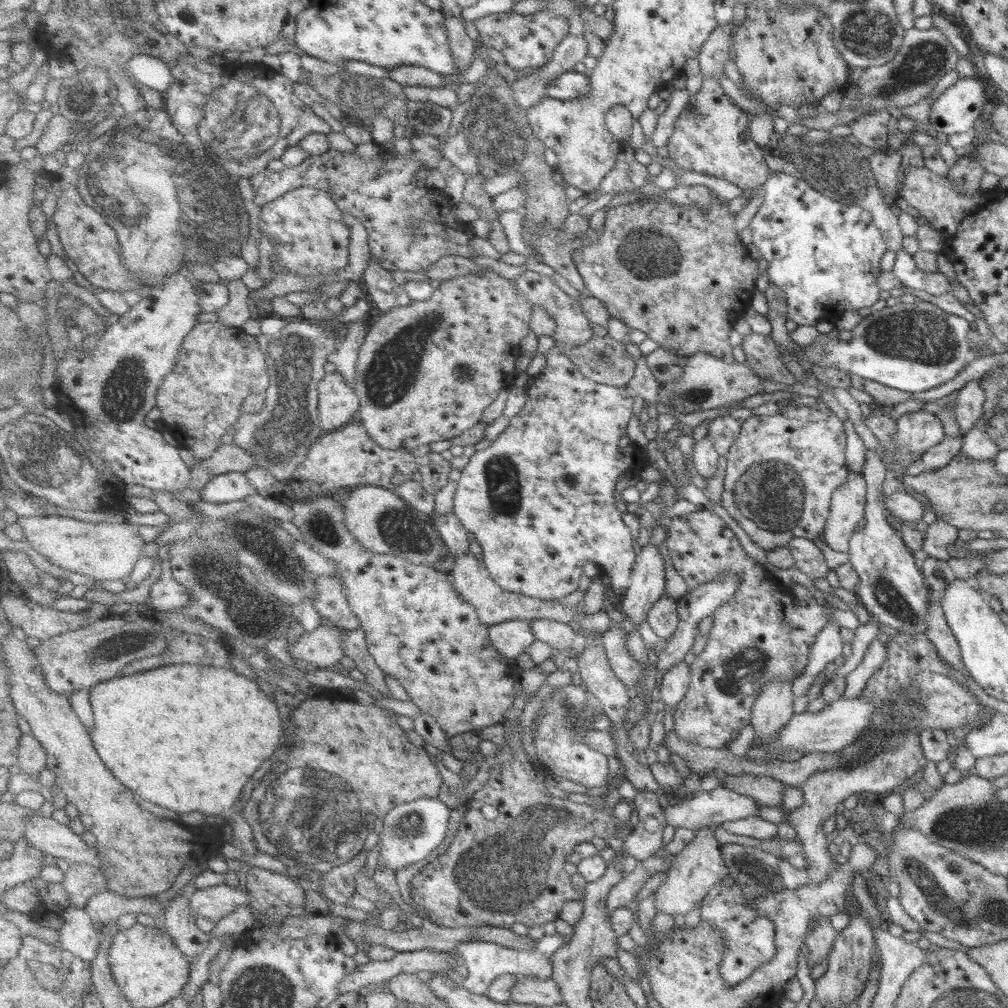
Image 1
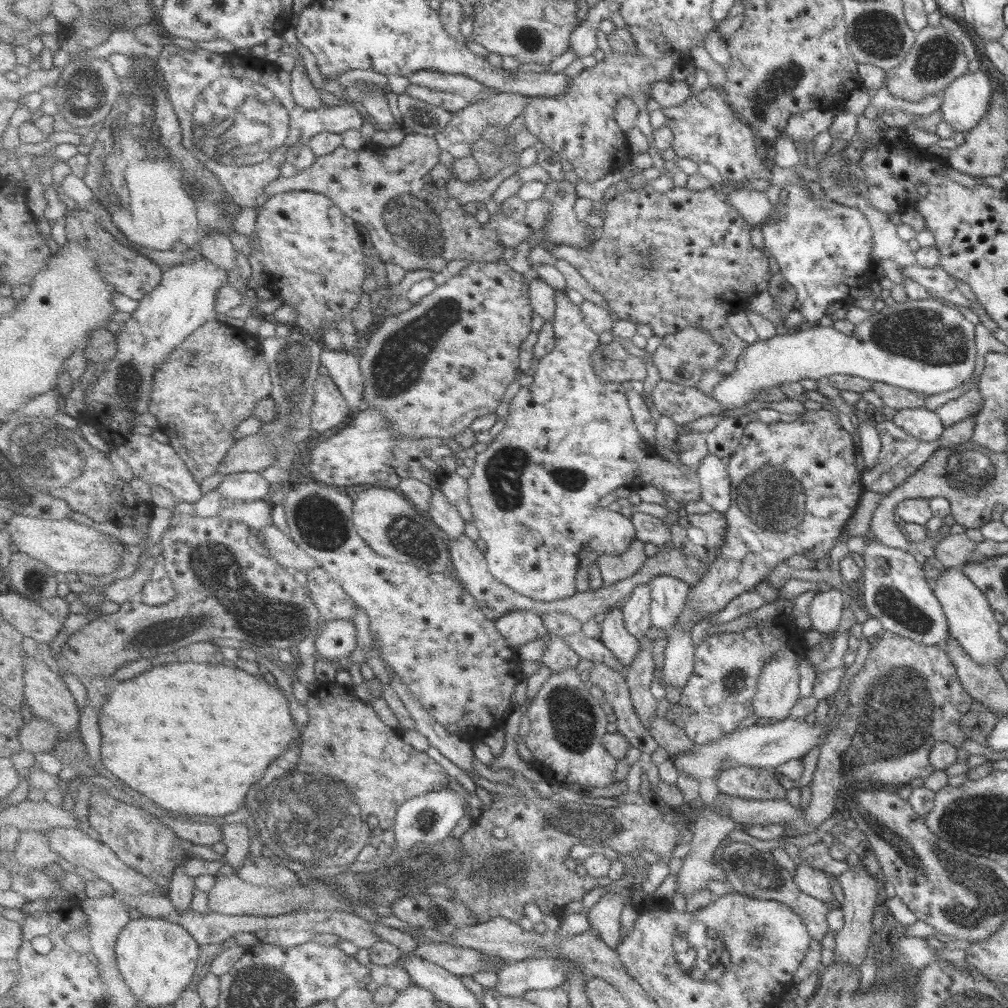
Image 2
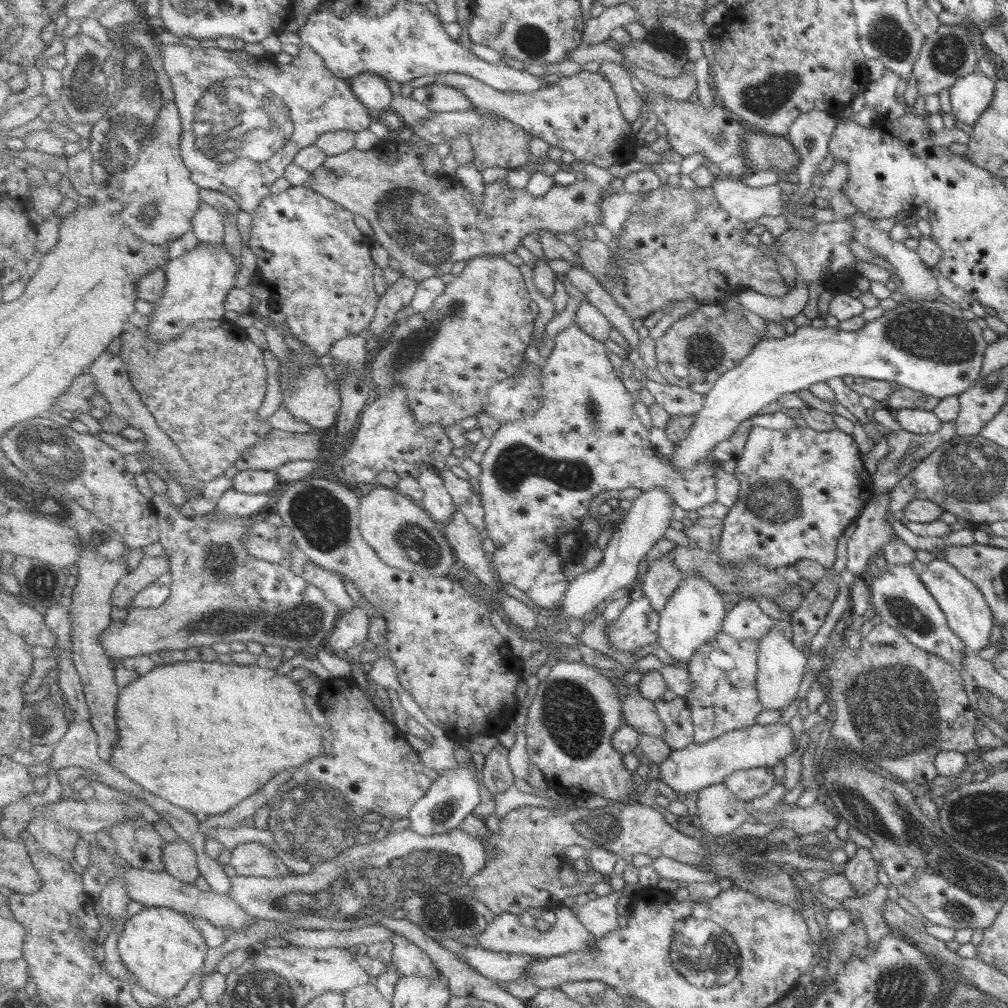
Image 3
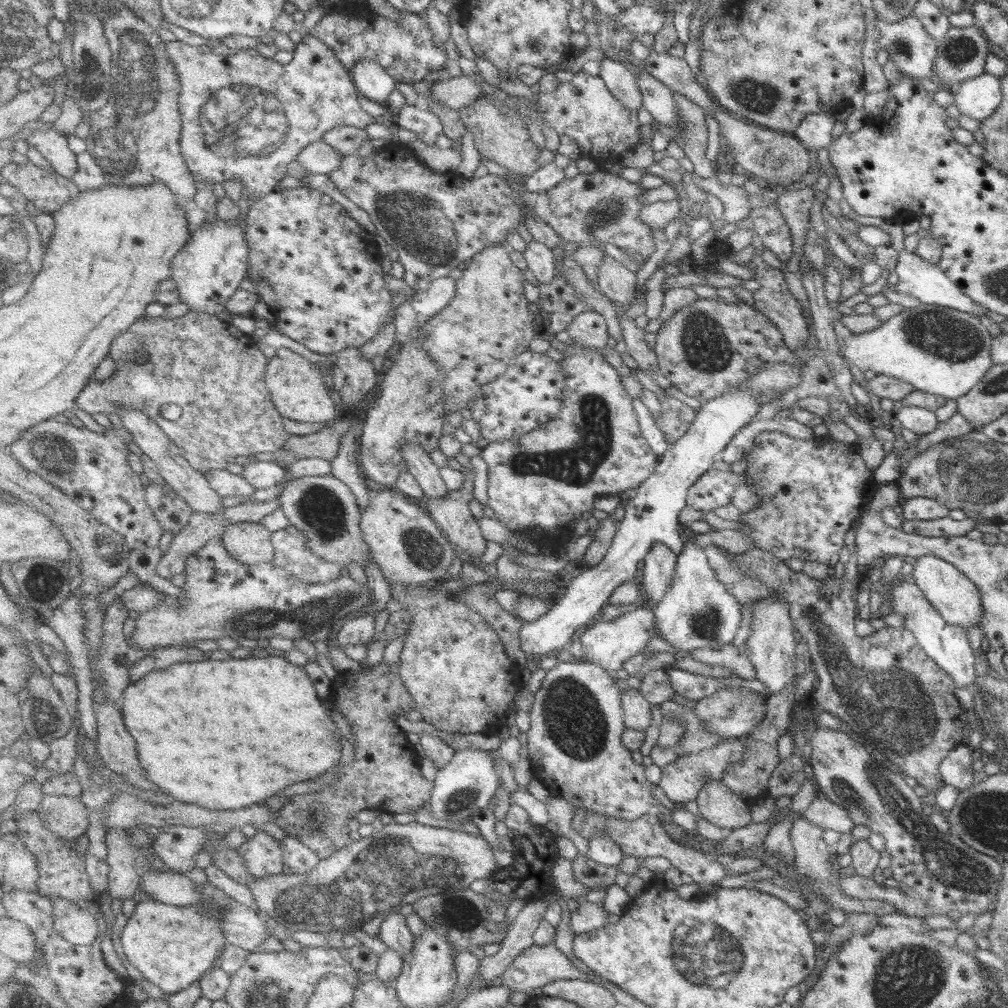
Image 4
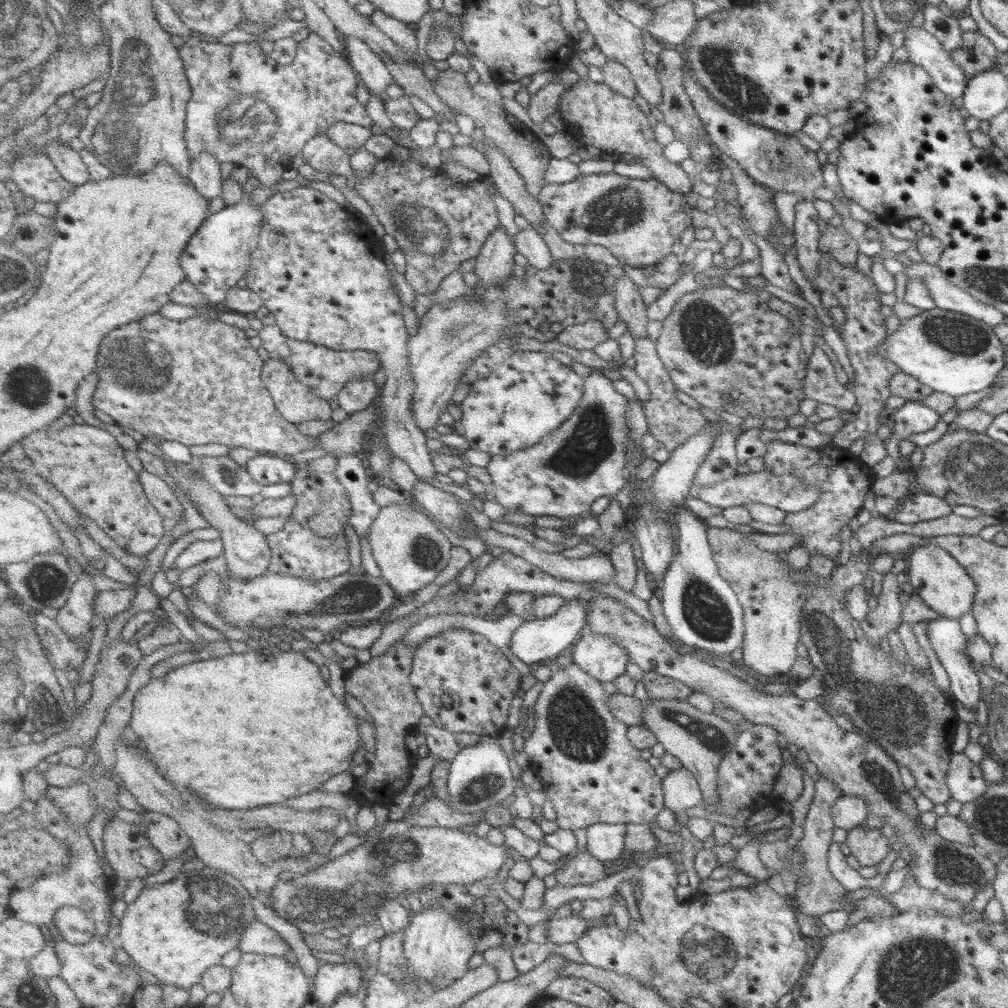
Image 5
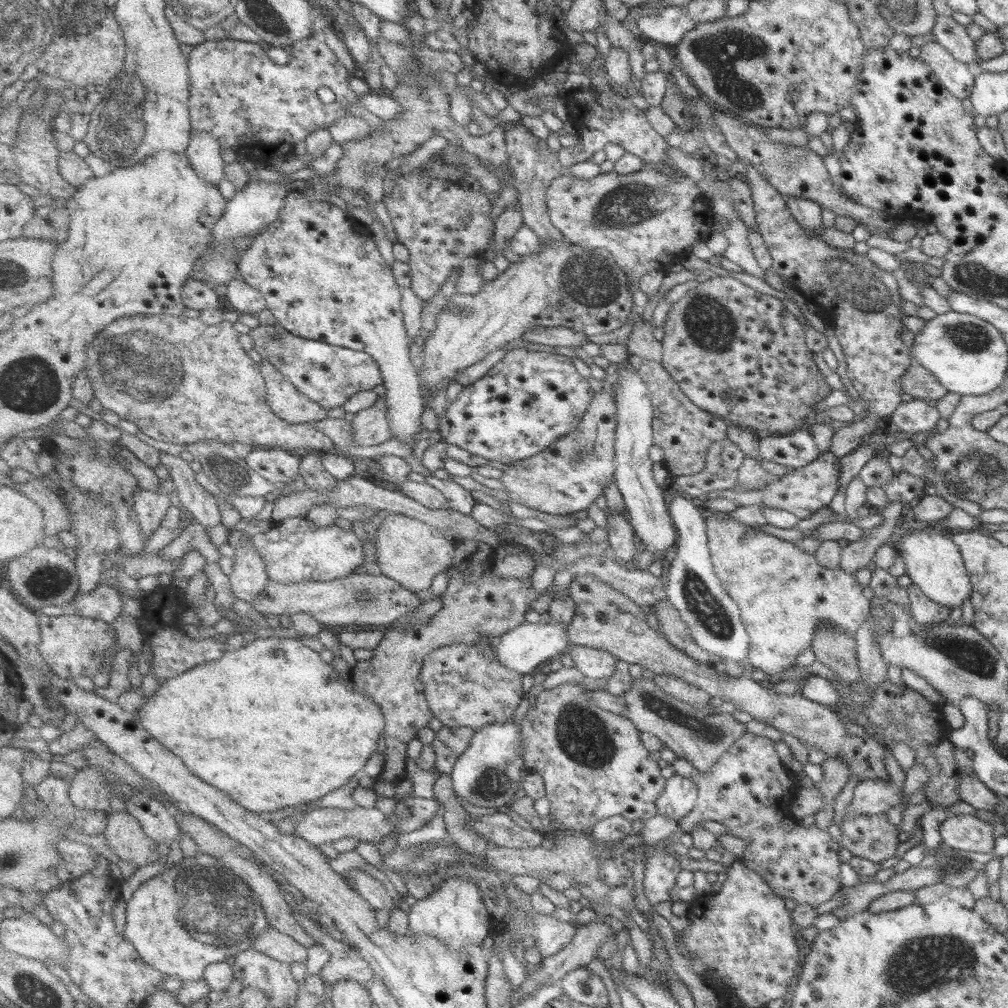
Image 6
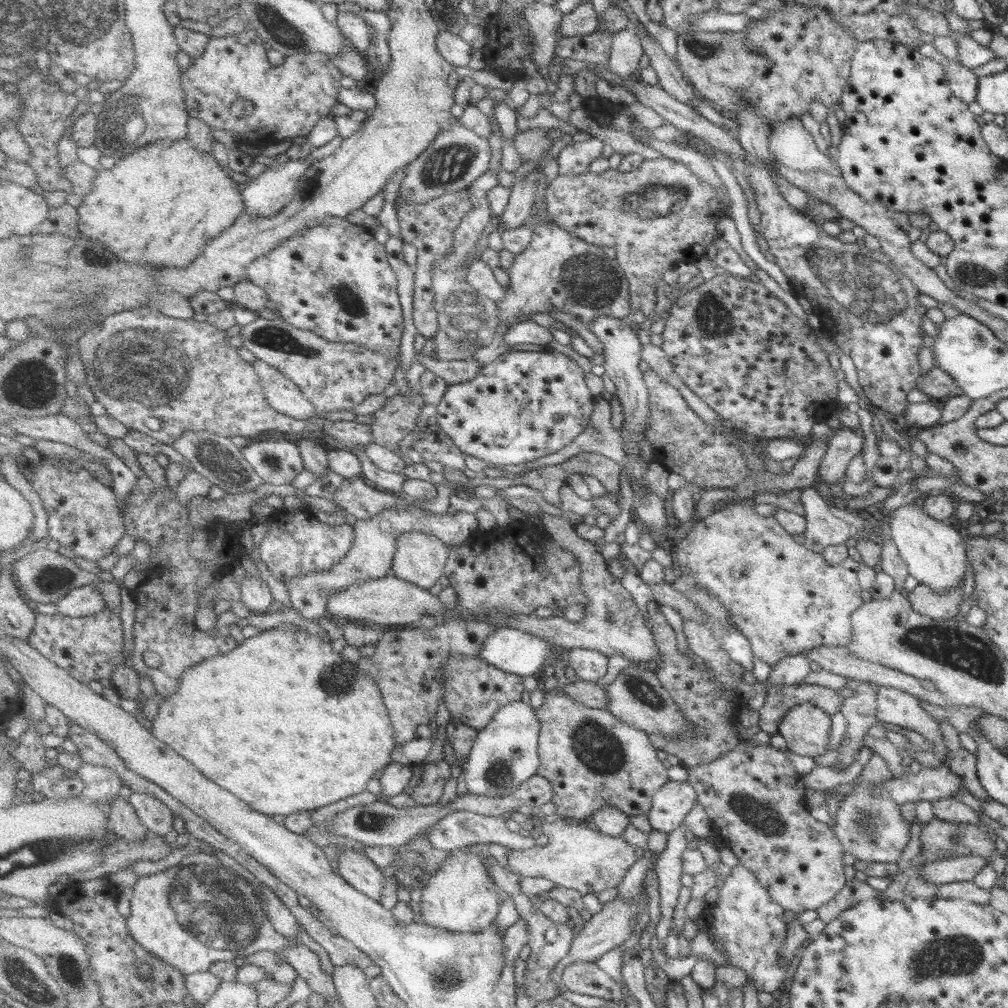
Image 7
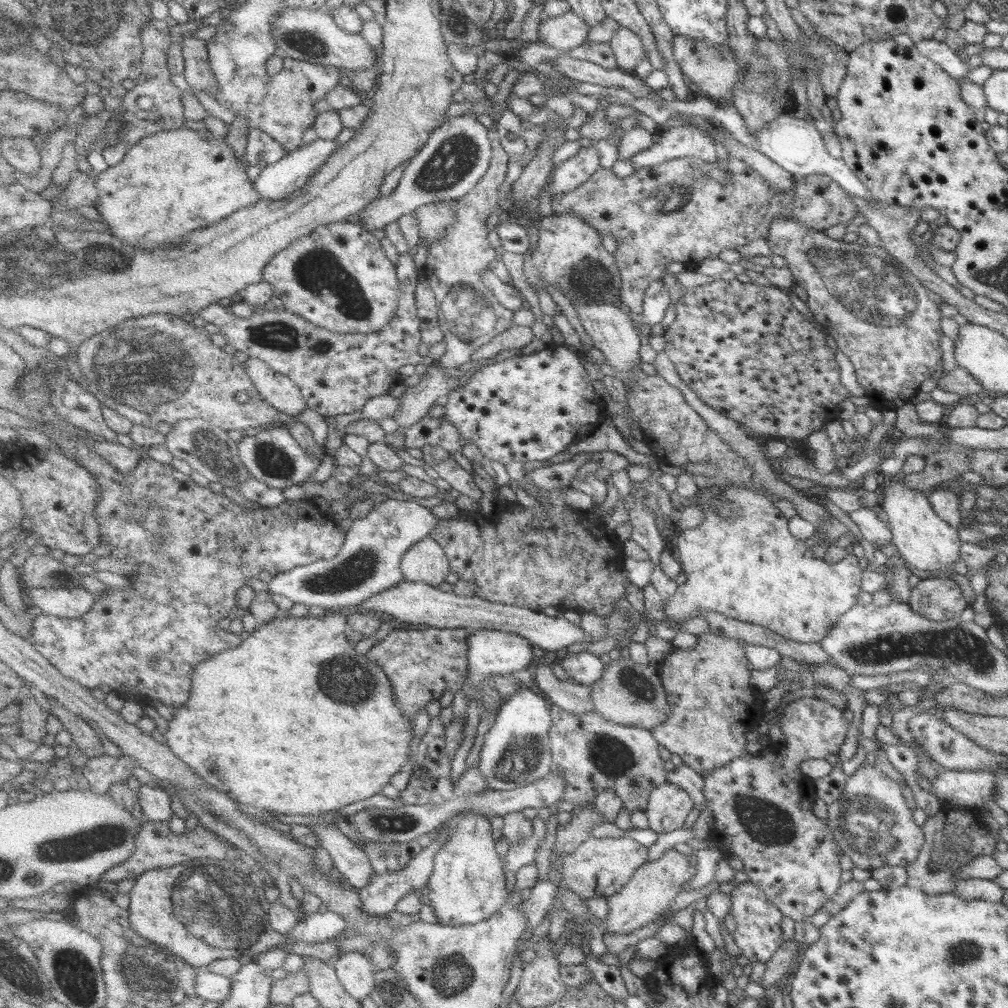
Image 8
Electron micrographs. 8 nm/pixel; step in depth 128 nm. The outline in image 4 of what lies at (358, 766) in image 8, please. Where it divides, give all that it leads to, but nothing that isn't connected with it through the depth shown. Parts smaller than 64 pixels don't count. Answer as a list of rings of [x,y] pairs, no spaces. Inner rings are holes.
[[[271,651],[267,658],[250,657],[247,660],[238,658],[230,660],[207,660],[206,662],[184,662],[165,670],[154,671],[146,678],[131,683],[125,692],[124,713],[126,726],[136,738],[140,758],[148,776],[161,786],[166,794],[175,796],[182,802],[200,805],[212,810],[240,810],[246,807],[265,803],[272,796],[278,796],[288,786],[298,782],[314,781],[324,776],[329,770],[341,766],[342,762],[342,729],[332,720],[328,709],[332,707],[331,700],[320,698],[312,678],[306,668],[292,664],[282,653]]]

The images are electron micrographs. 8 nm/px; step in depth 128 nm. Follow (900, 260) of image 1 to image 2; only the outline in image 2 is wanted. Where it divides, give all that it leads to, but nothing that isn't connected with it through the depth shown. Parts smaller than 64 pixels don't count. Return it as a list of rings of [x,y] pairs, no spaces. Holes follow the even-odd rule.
[[[914,264],[900,269],[914,282],[920,284],[922,288],[926,288],[932,299],[944,300],[944,302],[950,302],[950,304],[955,303],[956,306],[962,306],[962,308],[971,308],[970,301],[956,287],[955,279],[941,266],[924,268]]]

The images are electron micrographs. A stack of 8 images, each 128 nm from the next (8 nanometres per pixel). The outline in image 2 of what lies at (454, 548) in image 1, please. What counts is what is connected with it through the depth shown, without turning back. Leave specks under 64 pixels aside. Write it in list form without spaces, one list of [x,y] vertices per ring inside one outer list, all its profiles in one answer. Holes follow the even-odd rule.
[[[435,489],[428,516],[439,524],[452,539],[460,538],[466,532],[467,520],[461,515],[459,508],[450,502],[442,489]]]

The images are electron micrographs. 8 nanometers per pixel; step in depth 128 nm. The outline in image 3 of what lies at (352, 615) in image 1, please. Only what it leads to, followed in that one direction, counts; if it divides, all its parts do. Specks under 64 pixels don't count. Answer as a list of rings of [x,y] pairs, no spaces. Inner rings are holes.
[[[310,560],[306,563],[302,575],[306,577],[310,584],[322,588],[324,594],[340,608],[340,612],[344,615],[353,612],[357,608],[357,603],[350,595],[345,579],[340,573],[328,570]]]

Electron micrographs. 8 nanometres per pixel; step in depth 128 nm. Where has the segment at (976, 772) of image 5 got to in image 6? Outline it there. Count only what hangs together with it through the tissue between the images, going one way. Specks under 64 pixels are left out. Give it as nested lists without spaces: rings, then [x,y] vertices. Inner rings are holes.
[[[973,772],[956,775],[959,778],[959,793],[962,801],[977,810],[993,810],[999,805],[997,794],[992,792]]]

